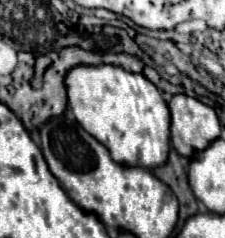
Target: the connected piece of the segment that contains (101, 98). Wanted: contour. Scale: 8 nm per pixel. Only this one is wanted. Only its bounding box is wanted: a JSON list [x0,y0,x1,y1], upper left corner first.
[66,65,170,169]

